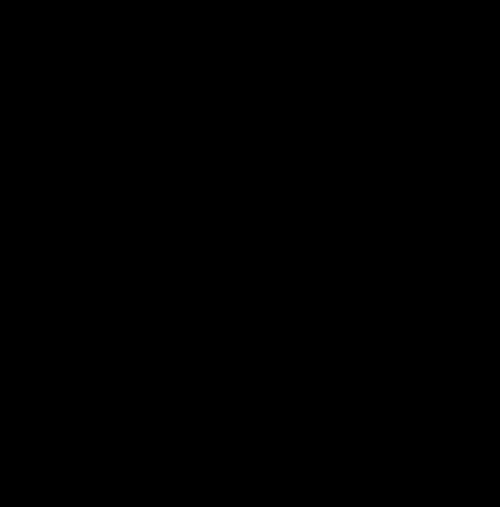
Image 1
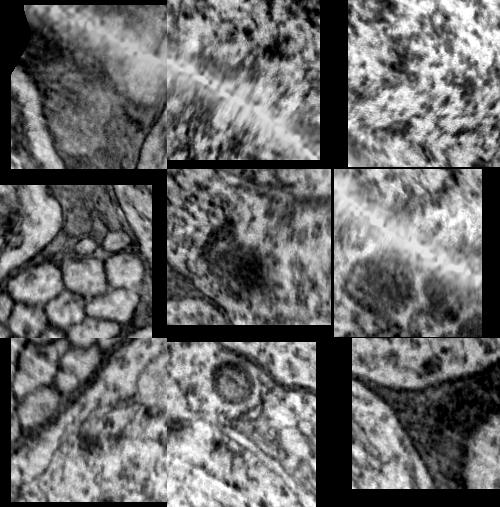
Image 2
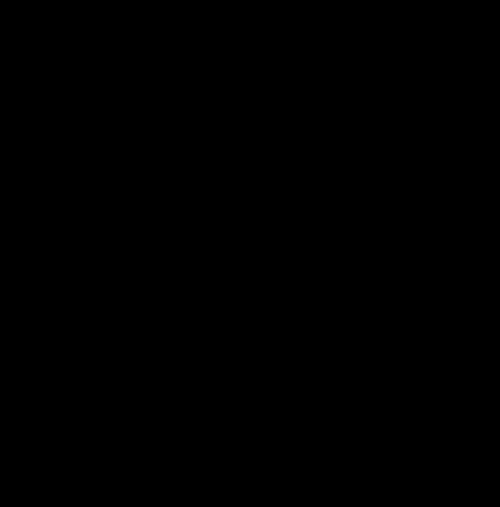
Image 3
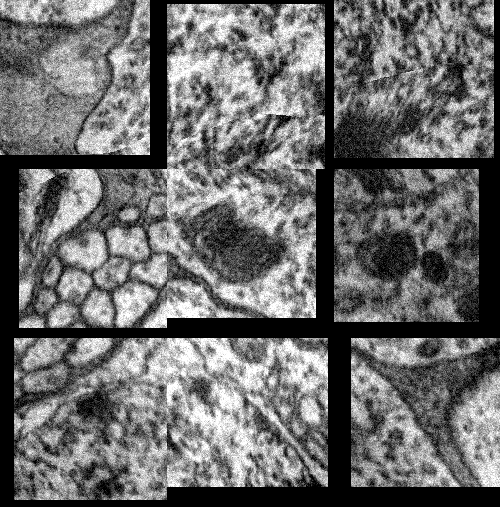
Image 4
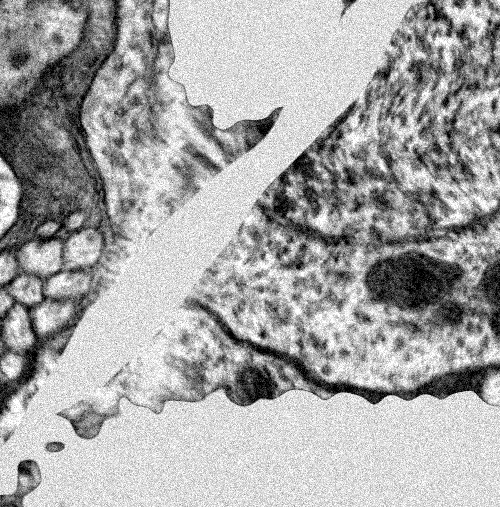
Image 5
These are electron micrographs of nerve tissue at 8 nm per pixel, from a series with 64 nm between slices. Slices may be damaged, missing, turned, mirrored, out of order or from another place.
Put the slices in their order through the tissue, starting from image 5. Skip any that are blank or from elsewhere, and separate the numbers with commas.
5, 2, 4

